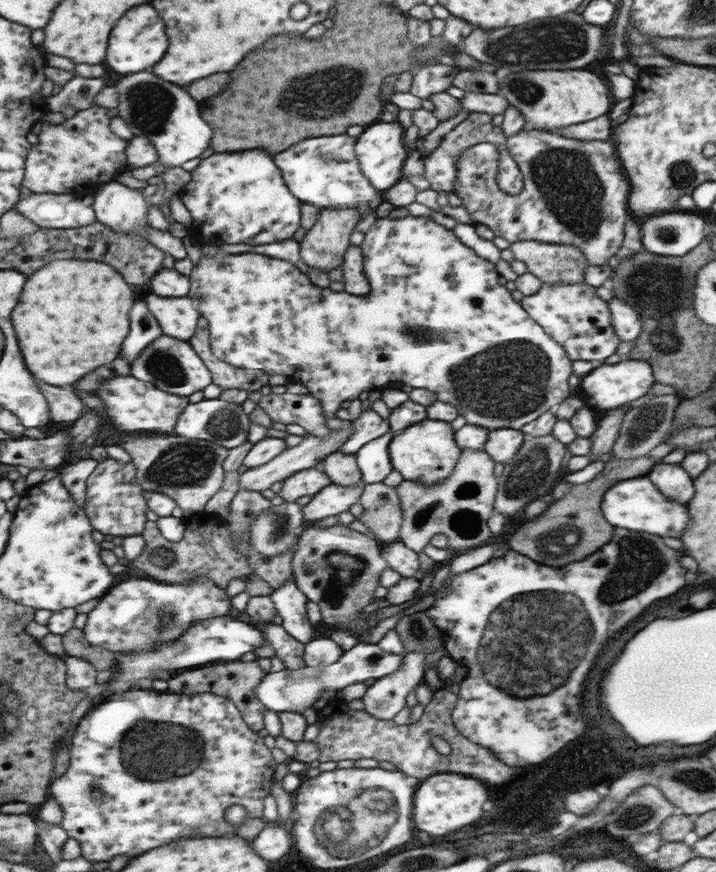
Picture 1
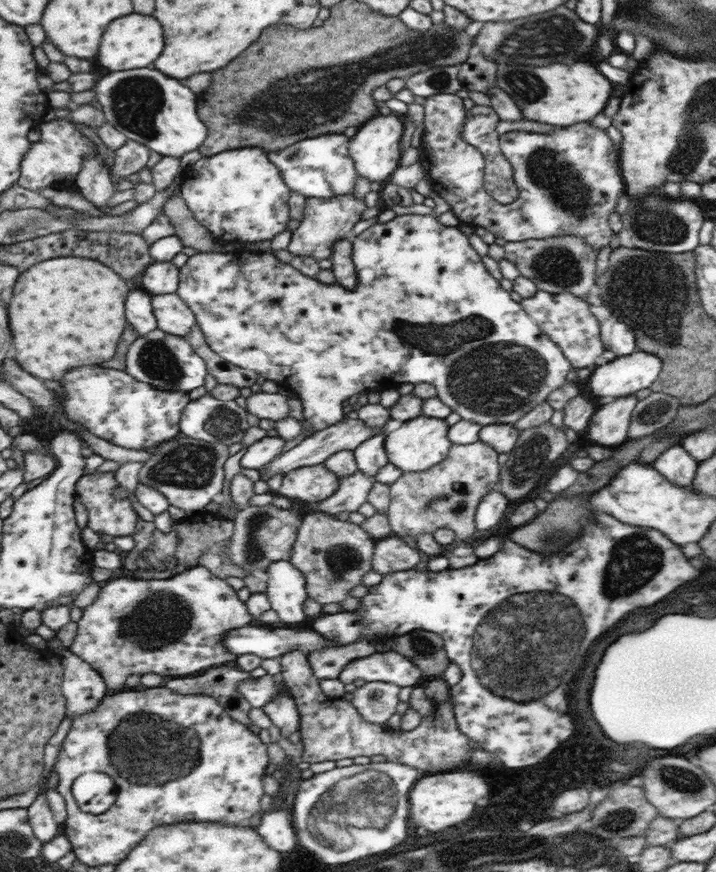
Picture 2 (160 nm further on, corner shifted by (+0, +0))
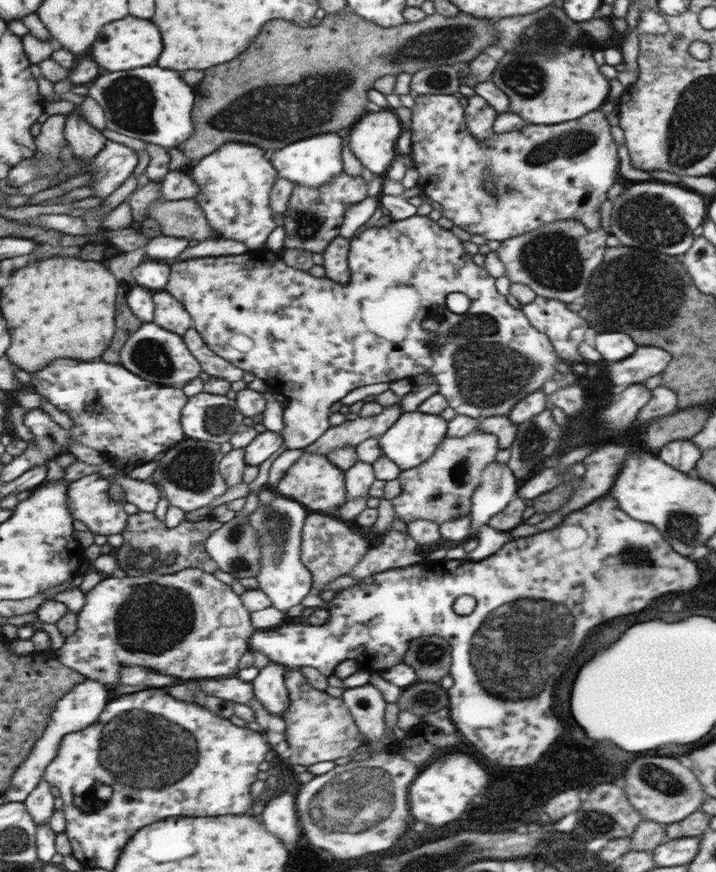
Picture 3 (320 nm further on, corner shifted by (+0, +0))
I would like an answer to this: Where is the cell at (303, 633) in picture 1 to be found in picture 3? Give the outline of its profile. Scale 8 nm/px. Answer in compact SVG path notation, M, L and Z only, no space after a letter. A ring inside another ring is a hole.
M275 494L269 504L259 504L249 515L248 523L255 529L260 543L261 568L256 576L259 589L267 593L273 607L284 613L289 608L301 604L309 592L314 592L314 574L302 560L303 530L310 513L301 502Z

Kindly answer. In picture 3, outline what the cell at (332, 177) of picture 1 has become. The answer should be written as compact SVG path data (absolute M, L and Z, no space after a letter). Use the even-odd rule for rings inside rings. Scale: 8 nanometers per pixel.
M323 133L289 144L282 150L269 154L269 160L283 178L292 180L299 186L318 187L330 183L344 170L343 136Z

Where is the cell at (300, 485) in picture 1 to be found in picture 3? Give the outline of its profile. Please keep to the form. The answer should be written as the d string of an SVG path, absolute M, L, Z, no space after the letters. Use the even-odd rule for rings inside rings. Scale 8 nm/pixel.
M305 453L276 486L278 494L301 502L311 512L339 518L339 510L347 504L346 473L324 454Z

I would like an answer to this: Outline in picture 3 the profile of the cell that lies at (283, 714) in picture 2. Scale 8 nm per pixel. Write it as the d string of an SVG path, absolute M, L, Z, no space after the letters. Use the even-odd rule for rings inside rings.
M269 662L252 682L255 698L267 712L278 716L289 708L289 689L286 685L285 666L281 663Z

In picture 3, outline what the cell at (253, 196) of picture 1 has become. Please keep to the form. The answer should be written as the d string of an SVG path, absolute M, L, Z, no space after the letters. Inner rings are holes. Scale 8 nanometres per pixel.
M237 141L228 143L196 161L189 170L189 176L202 188L195 200L204 210L212 228L221 236L261 249L278 227L273 220L275 214L270 198L279 171L263 148Z

